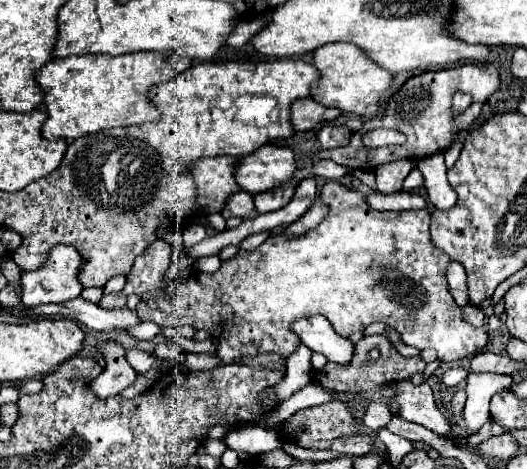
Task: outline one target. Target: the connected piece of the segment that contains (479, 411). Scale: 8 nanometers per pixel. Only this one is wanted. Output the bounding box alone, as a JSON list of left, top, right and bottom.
[463,375,511,433]

